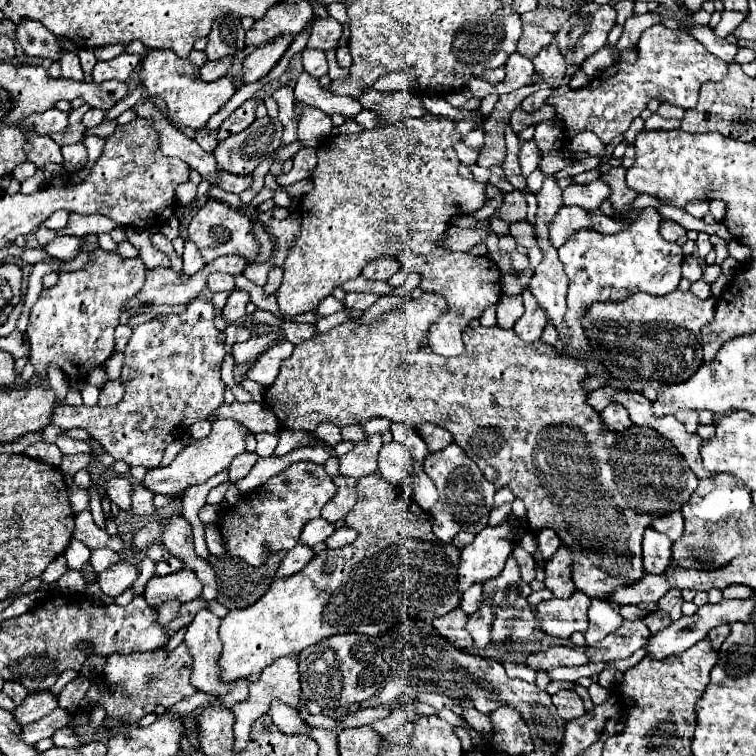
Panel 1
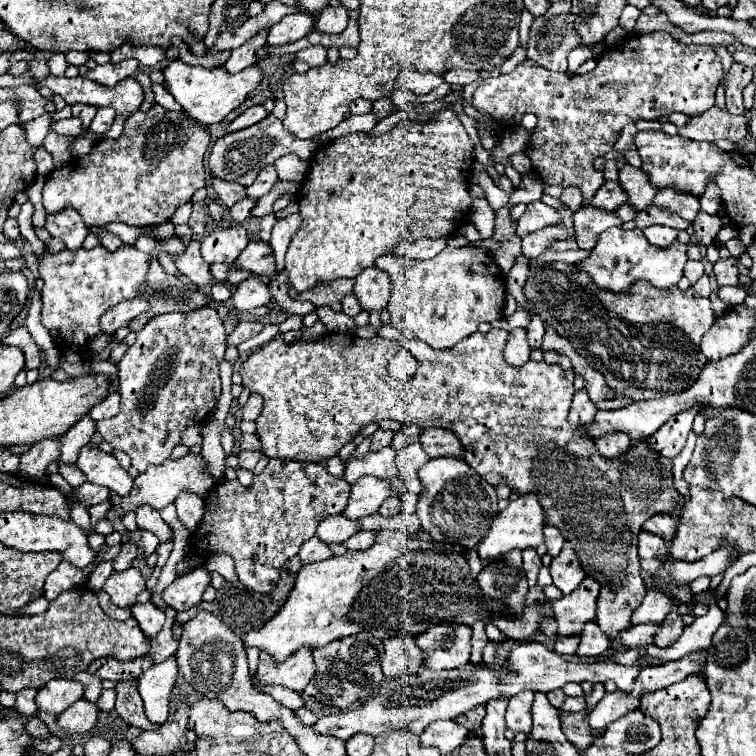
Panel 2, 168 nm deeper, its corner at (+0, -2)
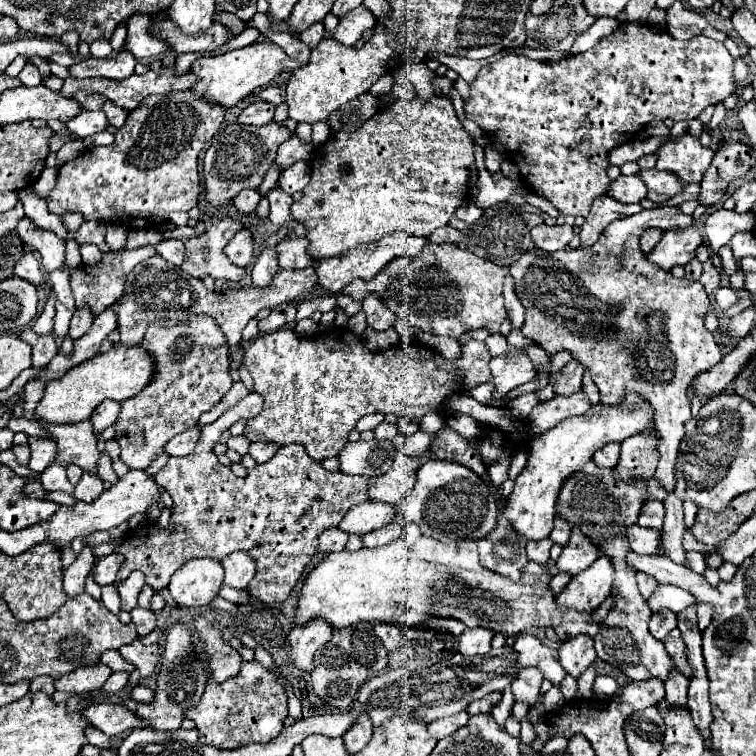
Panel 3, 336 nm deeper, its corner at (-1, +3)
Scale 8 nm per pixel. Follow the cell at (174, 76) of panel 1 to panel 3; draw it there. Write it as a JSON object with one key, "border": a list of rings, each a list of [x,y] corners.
{"border":[[[254,43],[244,49],[234,49],[224,55],[216,57],[200,57],[194,61],[192,71],[200,77],[194,91],[202,95],[204,99],[210,99],[214,103],[222,103],[224,107],[234,107],[240,103],[246,95],[250,95],[258,87],[266,87],[278,73],[282,71],[296,71],[302,63],[298,59],[290,59],[282,47],[274,43]]]}

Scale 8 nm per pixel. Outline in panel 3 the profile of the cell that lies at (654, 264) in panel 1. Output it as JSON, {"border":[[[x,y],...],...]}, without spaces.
{"border":[[[672,227],[666,229],[656,249],[650,253],[650,261],[664,271],[670,271],[674,265],[686,265],[694,259],[696,249],[702,245],[702,233],[696,227]]]}

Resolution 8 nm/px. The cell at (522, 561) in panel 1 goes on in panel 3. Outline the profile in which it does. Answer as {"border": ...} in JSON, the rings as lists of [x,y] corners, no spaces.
{"border":[[[542,539],[542,541],[528,541],[528,543],[526,543],[528,559],[530,559],[530,561],[536,561],[536,563],[548,563],[552,545],[554,545],[554,543],[552,543],[550,539]]]}

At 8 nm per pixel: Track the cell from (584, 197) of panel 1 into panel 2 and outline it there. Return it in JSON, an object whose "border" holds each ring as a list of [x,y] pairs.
{"border":[[[607,180],[597,192],[595,196],[589,200],[589,204],[597,206],[597,208],[605,208],[605,210],[617,210],[621,204],[627,202],[627,196],[625,192],[621,190],[621,186],[617,182],[611,182]]]}

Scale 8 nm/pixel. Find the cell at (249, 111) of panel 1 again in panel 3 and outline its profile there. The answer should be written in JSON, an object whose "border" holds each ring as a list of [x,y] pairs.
{"border":[[[256,101],[252,105],[248,105],[240,117],[238,117],[238,123],[248,123],[248,125],[268,125],[274,121],[274,105],[266,103],[266,101]]]}

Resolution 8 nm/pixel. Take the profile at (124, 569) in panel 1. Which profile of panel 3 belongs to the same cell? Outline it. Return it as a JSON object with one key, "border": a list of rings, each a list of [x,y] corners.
{"border":[[[134,571],[124,583],[120,583],[118,593],[122,599],[122,611],[132,611],[138,605],[138,595],[144,587],[144,575],[140,571]]]}

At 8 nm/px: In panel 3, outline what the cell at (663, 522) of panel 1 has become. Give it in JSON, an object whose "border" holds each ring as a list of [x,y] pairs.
{"border":[[[646,497],[638,515],[638,525],[650,529],[662,529],[662,523],[664,523],[664,503]]]}

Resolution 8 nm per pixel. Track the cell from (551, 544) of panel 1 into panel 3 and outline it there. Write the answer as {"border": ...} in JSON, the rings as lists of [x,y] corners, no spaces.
{"border":[[[556,515],[556,521],[554,521],[554,531],[550,533],[550,539],[558,545],[566,545],[568,539],[570,539],[570,523],[562,517],[562,515]]]}

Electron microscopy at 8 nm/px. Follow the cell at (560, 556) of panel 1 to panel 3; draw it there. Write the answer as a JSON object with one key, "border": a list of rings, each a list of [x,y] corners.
{"border":[[[574,527],[568,545],[556,559],[556,565],[560,571],[570,571],[572,575],[576,575],[578,571],[588,569],[600,555],[602,551],[598,549],[598,545],[594,545],[586,535],[582,535],[578,527]]]}

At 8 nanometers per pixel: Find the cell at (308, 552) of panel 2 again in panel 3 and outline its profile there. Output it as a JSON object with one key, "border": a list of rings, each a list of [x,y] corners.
{"border":[[[330,529],[330,531],[324,531],[318,537],[318,543],[320,543],[320,551],[322,553],[342,551],[346,547],[346,543],[348,543],[348,533],[340,531],[340,529]]]}

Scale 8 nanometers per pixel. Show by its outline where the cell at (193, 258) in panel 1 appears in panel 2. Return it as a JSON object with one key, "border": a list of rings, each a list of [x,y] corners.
{"border":[[[193,240],[183,256],[175,260],[175,266],[179,272],[183,272],[195,286],[207,286],[213,284],[213,274],[211,274],[211,264],[207,264],[201,258],[200,243]]]}

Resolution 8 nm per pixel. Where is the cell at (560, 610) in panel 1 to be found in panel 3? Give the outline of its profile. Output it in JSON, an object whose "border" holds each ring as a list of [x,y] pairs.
{"border":[[[602,555],[594,565],[570,579],[564,591],[556,595],[556,603],[576,611],[594,611],[612,593],[612,581],[614,565],[608,555]]]}

